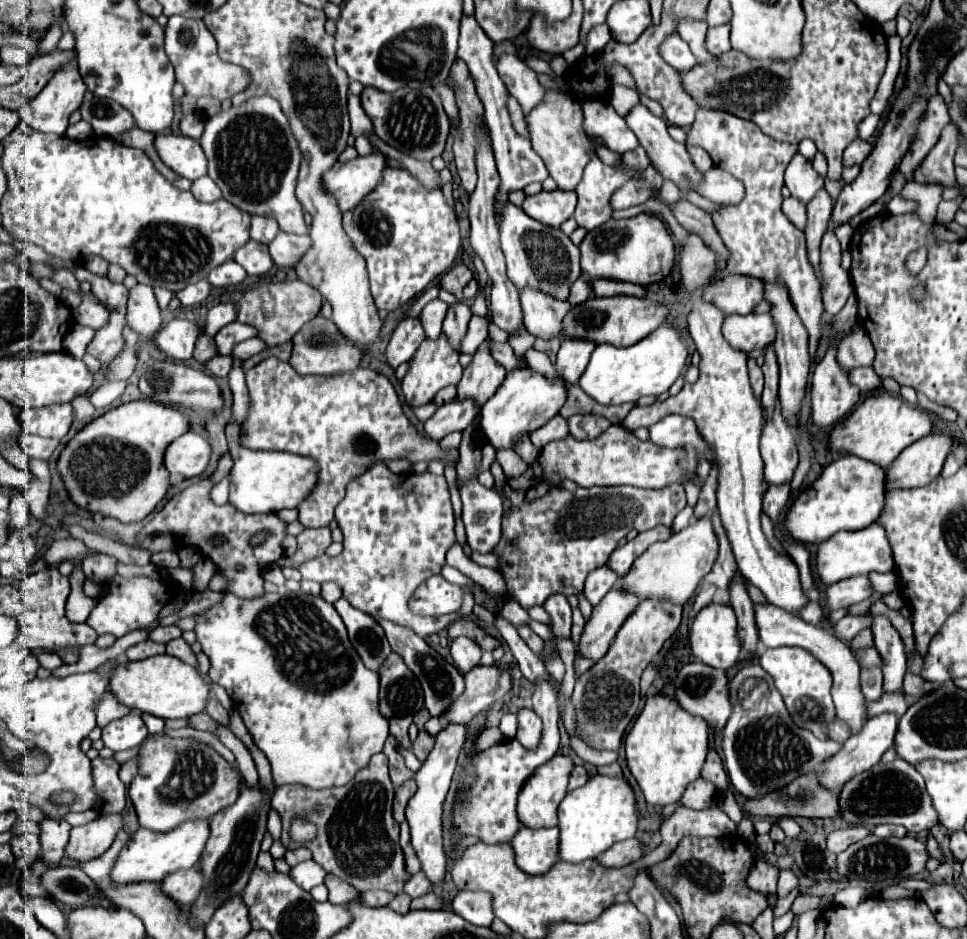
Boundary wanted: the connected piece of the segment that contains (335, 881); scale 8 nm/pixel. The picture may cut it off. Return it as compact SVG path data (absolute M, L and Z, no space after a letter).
M326 875L324 885L326 885L328 891L330 891L328 899L330 899L332 903L346 903L346 901L352 901L352 899L356 901L356 899L360 897L360 893L358 893L352 885L348 885L346 881L342 881L342 879L338 879L338 877Z

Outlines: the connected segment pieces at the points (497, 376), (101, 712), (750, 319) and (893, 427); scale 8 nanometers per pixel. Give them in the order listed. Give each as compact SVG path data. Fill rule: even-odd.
M486 343L480 345L480 349L476 351L472 363L464 369L464 375L460 379L458 387L458 399L474 399L476 407L482 407L488 397L494 395L494 391L500 387L500 383L506 377L506 369L500 367Z
M106 691L106 695L94 705L94 713L96 713L96 725L100 729L104 729L114 719L126 717L130 713L130 709L126 705L122 705L112 691Z
M750 313L750 315L728 315L722 325L726 341L744 353L764 349L774 343L776 327L770 313Z
M880 391L866 397L862 405L858 405L844 421L840 421L834 427L834 431L830 433L830 451L854 453L880 467L888 467L902 453L902 449L922 439L930 431L932 431L932 419L928 411L912 407L894 393Z

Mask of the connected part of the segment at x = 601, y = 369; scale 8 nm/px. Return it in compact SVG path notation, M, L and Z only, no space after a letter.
M662 325L646 339L630 345L630 347L614 347L608 343L600 343L580 377L580 387L586 395L596 399L602 405L620 405L628 401L638 401L644 395L658 397L666 393L672 383L684 373L688 363L688 347L682 341L682 335L672 325Z

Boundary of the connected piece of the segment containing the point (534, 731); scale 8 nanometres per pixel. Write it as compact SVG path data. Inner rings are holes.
M518 709L518 735L516 739L526 747L526 749L534 749L540 741L540 733L542 733L542 721L540 717L534 713L534 709Z

